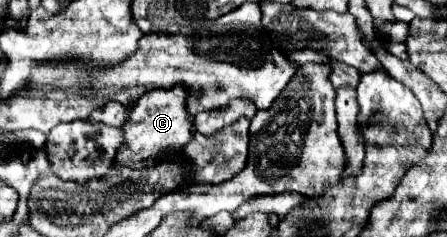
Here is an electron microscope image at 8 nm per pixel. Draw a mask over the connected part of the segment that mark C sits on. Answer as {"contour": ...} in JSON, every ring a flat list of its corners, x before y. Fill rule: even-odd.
{"contour":[[175,84,169,90,153,90,143,94,137,102,129,106,127,112,127,124,125,124,125,142,121,144,119,152,115,154,113,164,109,166,113,172,121,168,131,168,131,170,141,170,149,168,159,160,161,152,167,150,177,150,183,148,191,140,191,118,185,110,185,98,189,96,189,90,183,88,183,84]]}

